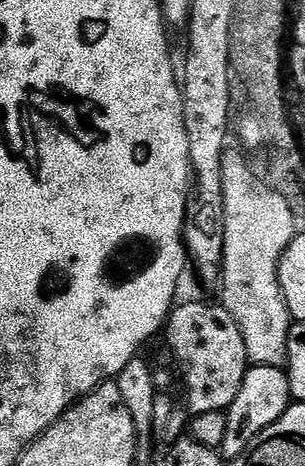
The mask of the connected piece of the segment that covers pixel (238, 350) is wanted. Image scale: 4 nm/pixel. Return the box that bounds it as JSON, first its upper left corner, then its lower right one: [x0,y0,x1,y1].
[163,302,250,415]

